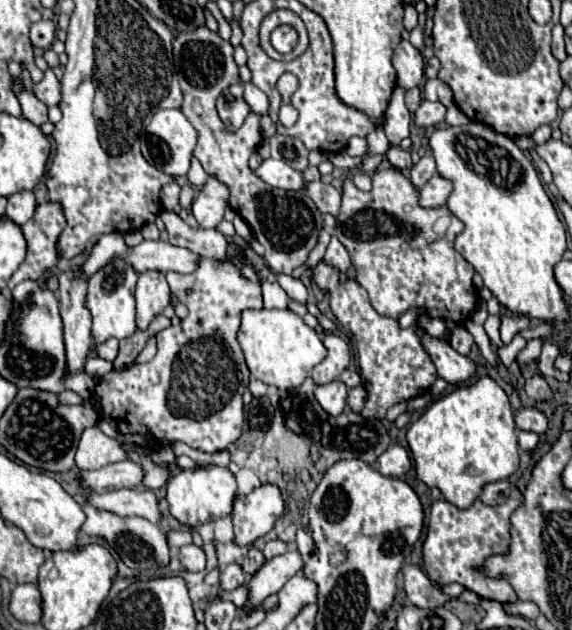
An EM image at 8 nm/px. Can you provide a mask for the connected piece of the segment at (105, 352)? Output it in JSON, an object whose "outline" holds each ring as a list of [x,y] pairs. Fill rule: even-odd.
{"outline":[[[109,339],[109,341],[105,341],[105,343],[101,343],[101,345],[97,345],[97,343],[93,343],[93,349],[97,351],[97,355],[101,357],[101,359],[107,359],[107,361],[115,361],[115,357],[117,357],[117,347],[119,347],[119,341],[117,339]]]}

